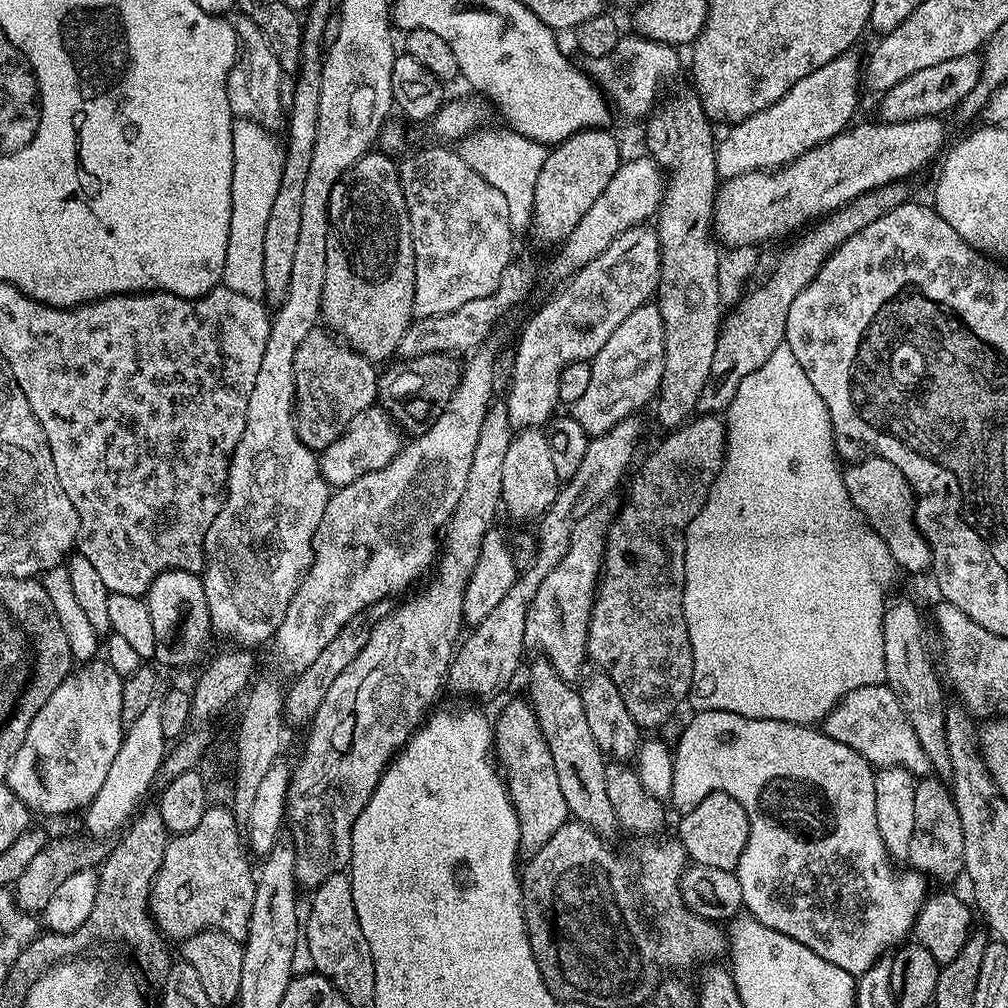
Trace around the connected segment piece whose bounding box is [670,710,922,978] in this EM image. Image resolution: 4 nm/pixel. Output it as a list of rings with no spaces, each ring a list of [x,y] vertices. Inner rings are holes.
[[[722,710],[696,712],[693,720],[679,733],[674,744],[672,765],[674,766],[674,786],[670,804],[677,808],[677,813],[683,814],[694,810],[706,794],[725,792],[730,794],[746,810],[750,822],[750,834],[746,842],[746,850],[742,850],[742,858],[738,858],[735,868],[738,886],[742,886],[742,898],[747,915],[754,917],[762,926],[770,926],[770,930],[778,930],[778,934],[786,934],[794,938],[794,942],[802,942],[802,946],[810,946],[818,958],[826,958],[826,962],[834,962],[834,966],[842,966],[854,977],[859,977],[889,950],[895,949],[905,939],[904,936],[913,931],[916,913],[922,903],[920,896],[921,873],[915,870],[895,872],[894,861],[889,856],[882,842],[882,834],[878,834],[878,814],[874,810],[874,790],[876,789],[876,772],[862,754],[850,750],[850,746],[842,746],[842,742],[834,742],[816,726],[803,724],[787,724],[781,720],[755,720],[742,714],[730,714]]]

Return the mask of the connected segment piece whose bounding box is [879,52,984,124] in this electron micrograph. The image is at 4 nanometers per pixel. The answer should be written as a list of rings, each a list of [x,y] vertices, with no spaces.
[[[977,53],[962,54],[962,58],[946,58],[946,62],[937,62],[934,66],[926,66],[926,70],[914,70],[910,78],[902,78],[888,92],[879,97],[879,119],[885,124],[894,122],[910,122],[927,116],[943,117],[944,112],[959,109],[961,102],[978,86],[978,78],[982,74],[983,59]]]

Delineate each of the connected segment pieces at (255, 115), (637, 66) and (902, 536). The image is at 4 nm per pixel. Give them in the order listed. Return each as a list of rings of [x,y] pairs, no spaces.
[[[247,18],[235,21],[237,41],[242,45],[239,49],[236,64],[228,75],[228,101],[233,117],[252,120],[255,124],[269,130],[276,130],[282,124],[282,109],[279,104],[279,80],[282,77],[281,57],[270,50],[262,30],[254,26]]]
[[[639,34],[631,35],[621,35],[618,46],[614,46],[610,54],[589,59],[586,71],[600,85],[600,91],[615,111],[617,108],[622,115],[629,116],[632,120],[643,121],[657,107],[661,99],[660,87],[663,86],[664,80],[679,74],[680,56],[673,45],[659,44],[657,40],[647,40]]]
[[[875,454],[865,457],[865,460],[843,469],[848,497],[860,511],[861,517],[868,521],[872,531],[880,535],[882,542],[886,542],[897,569],[927,573],[932,566],[932,551],[916,525],[916,496],[910,482],[906,482],[902,470],[898,470],[894,462],[886,462],[886,458]]]

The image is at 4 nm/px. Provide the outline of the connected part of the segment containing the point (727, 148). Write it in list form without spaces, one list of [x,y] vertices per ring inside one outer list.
[[[849,50],[838,58],[826,62],[826,66],[818,66],[802,82],[794,82],[788,93],[774,106],[762,110],[745,120],[739,120],[731,125],[728,132],[716,145],[716,175],[721,181],[733,180],[747,172],[757,170],[775,170],[783,168],[792,160],[798,159],[806,150],[814,146],[824,144],[830,138],[834,138],[839,132],[845,131],[853,123],[852,115],[856,112],[856,103],[860,100],[860,88],[862,92],[862,60],[855,56],[855,51]]]

